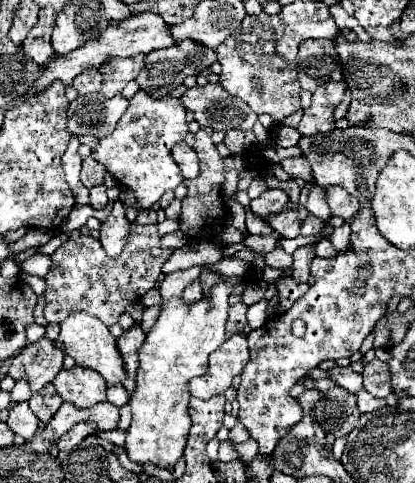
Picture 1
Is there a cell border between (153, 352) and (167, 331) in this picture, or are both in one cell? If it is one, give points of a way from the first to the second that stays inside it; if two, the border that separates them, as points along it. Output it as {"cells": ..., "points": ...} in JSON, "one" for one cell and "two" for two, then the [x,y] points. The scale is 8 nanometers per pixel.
{"cells":"one","points":[[164,344]]}

